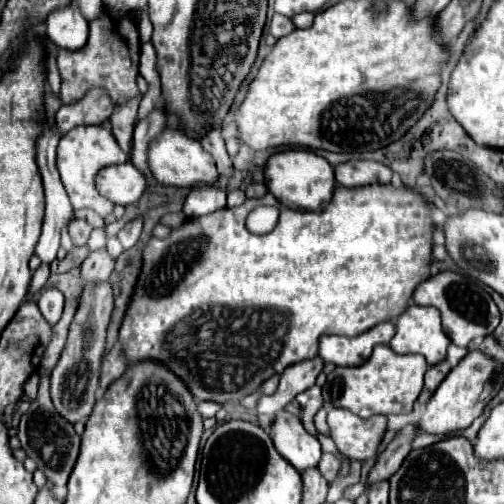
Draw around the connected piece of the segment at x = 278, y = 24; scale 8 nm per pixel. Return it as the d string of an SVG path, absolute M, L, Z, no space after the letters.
M274 15L272 21L270 21L270 25L268 25L268 33L274 35L276 39L282 37L282 35L288 35L292 29L294 29L292 21L288 17L282 17L282 15Z

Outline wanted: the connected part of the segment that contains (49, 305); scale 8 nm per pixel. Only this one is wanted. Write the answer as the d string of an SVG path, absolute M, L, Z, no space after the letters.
M44 287L38 297L38 307L48 323L58 323L64 307L64 295L56 287Z

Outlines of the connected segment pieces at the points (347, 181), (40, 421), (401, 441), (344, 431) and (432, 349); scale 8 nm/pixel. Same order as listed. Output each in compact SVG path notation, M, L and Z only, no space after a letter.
M346 161L336 167L336 181L342 187L362 187L374 183L390 183L390 167L378 161Z
M48 375L40 379L40 389L38 389L38 399L30 405L30 409L22 415L20 425L18 425L18 439L22 443L22 449L32 457L46 473L46 479L56 485L56 487L66 487L66 481L74 469L74 463L78 459L78 449L80 449L80 437L76 435L74 427L62 419L48 395Z
M408 425L398 433L398 437L392 439L392 443L378 455L374 467L370 469L368 479L366 479L366 489L370 489L374 483L388 481L400 469L402 461L410 453L410 443L412 443L416 433L418 433L416 427Z
M330 409L328 427L330 437L342 455L348 459L364 461L376 455L376 447L386 431L386 417L372 415L362 419L346 409Z
M412 303L394 321L394 325L396 333L390 341L390 347L396 353L420 353L426 357L428 365L434 365L446 357L450 339L442 331L438 309Z

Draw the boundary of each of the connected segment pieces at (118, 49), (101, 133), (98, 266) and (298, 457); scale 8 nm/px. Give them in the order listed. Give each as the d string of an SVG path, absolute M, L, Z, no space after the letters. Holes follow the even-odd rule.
M104 5L100 15L92 19L92 35L88 37L88 43L78 49L78 51L68 51L60 49L58 51L58 69L62 77L62 87L60 87L60 101L64 105L80 101L90 89L102 89L108 93L112 105L120 107L126 101L134 99L140 95L136 87L136 77L140 75L138 71L138 59L140 59L140 35L136 27L136 17L132 13L132 23L130 15L118 13L120 9ZM120 25L132 25L132 39L120 33Z
M90 125L90 127L78 127L64 135L58 143L58 171L62 177L62 183L66 187L66 193L70 197L70 203L74 211L78 209L92 209L100 217L108 217L114 211L114 203L106 197L102 197L96 189L96 175L100 169L108 165L124 163L126 155L118 147L112 131L104 129L102 125Z
M94 251L90 253L82 267L80 267L80 279L82 279L82 289L90 283L102 283L102 281L108 281L110 273L114 269L114 261L106 255L106 251Z
M280 411L276 415L276 421L272 423L272 441L278 449L278 453L296 467L296 471L314 469L320 463L322 449L314 435L310 435L300 417Z

